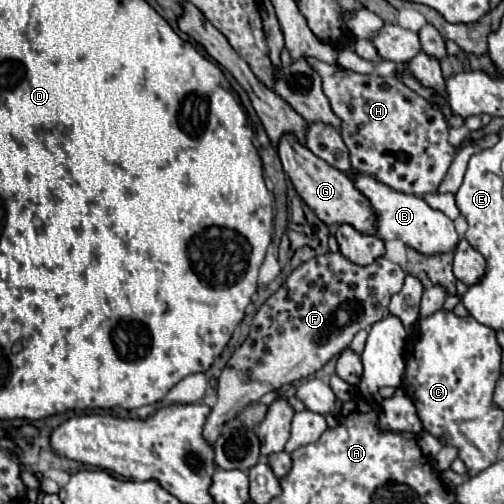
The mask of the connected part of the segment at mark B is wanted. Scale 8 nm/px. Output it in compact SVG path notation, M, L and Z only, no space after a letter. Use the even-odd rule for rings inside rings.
M358 174L354 178L354 184L370 198L374 210L378 212L378 238L382 238L384 242L398 238L422 254L448 252L458 244L458 234L454 230L452 220L446 218L440 210L430 208L422 198L418 198L414 194L396 192L390 186L378 182L366 174Z

